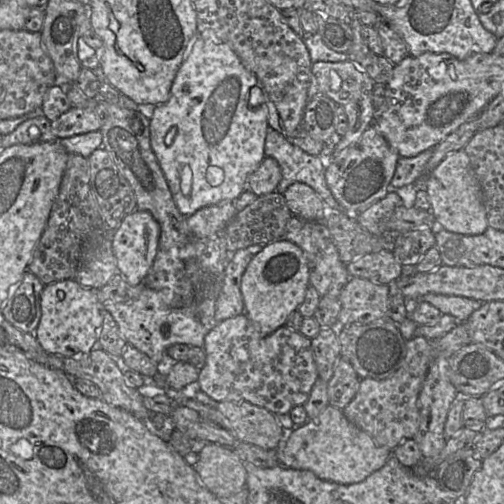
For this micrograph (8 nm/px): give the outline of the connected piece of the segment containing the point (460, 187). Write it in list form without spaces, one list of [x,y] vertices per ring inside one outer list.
[[[464,150],[448,154],[427,175],[425,177],[425,189],[438,228],[464,235],[480,235],[489,227],[483,204],[482,188]]]

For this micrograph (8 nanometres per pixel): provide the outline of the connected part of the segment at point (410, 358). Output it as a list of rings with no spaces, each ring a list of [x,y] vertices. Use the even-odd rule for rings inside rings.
[[[459,323],[450,332],[437,339],[416,335],[407,340],[406,355],[399,369],[383,380],[361,379],[354,398],[342,410],[344,415],[356,427],[368,433],[378,445],[394,450],[404,440],[413,439],[418,431],[418,396],[432,362],[437,357],[450,358],[470,343],[465,323]]]

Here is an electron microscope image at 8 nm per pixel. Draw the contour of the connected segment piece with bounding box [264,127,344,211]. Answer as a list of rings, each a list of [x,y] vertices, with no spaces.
[[[270,127],[266,133],[264,153],[266,157],[274,158],[281,168],[282,178],[277,192],[283,194],[294,182],[305,183],[318,194],[329,211],[344,211],[327,185],[323,157],[304,152]]]

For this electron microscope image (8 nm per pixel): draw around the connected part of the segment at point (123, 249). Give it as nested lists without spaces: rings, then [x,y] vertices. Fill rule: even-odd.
[[[135,209],[120,223],[112,235],[112,249],[118,273],[132,286],[144,281],[159,250],[160,226],[148,211]]]

